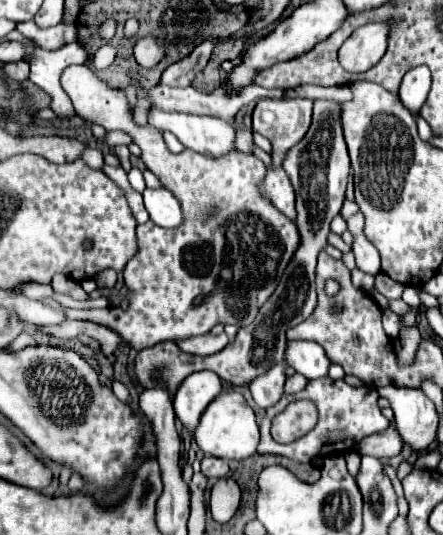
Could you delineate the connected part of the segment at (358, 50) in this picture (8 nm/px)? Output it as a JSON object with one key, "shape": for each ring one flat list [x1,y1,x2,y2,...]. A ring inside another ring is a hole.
{"shape":[[366,24,358,28,338,51,338,60,348,72,370,70,386,52,388,26,386,24]]}

